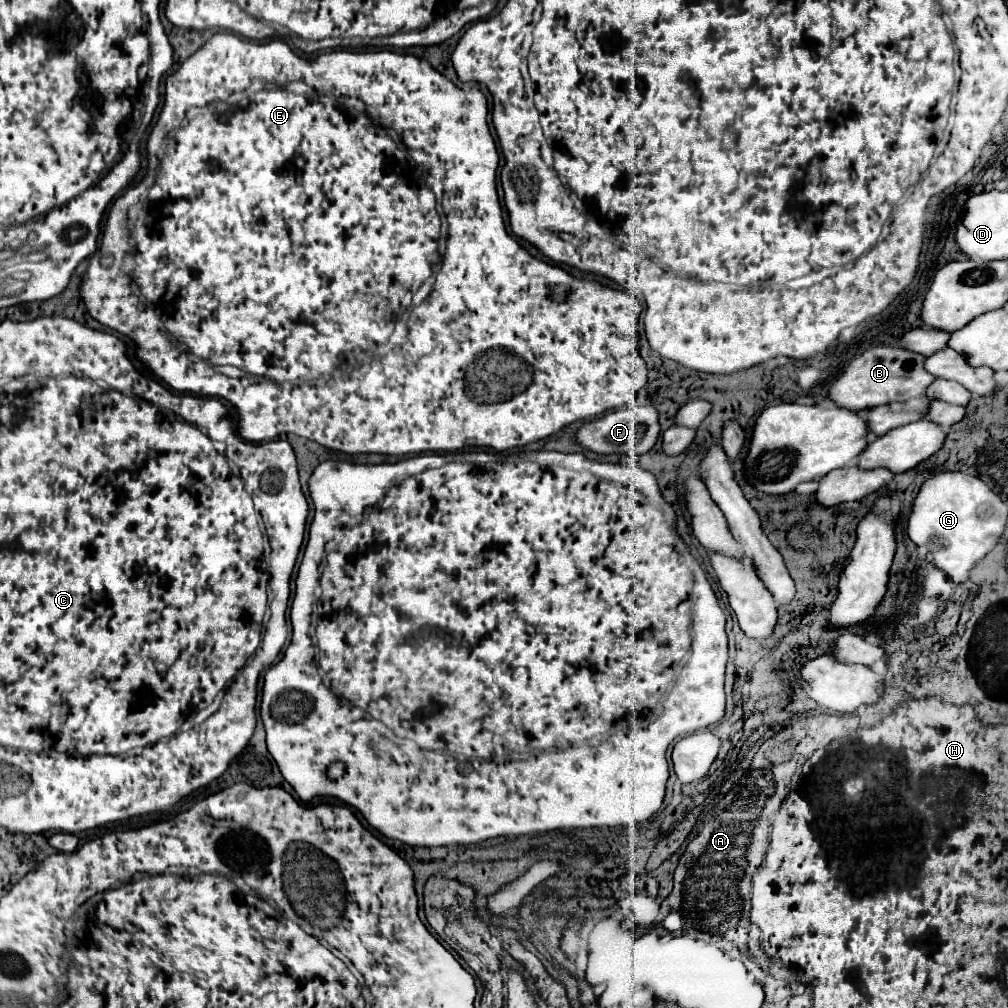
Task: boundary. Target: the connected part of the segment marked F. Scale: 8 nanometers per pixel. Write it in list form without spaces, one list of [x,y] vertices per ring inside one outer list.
[[[628,404],[622,410],[608,412],[602,418],[596,418],[592,422],[586,422],[578,434],[576,440],[596,452],[596,454],[646,454],[660,436],[660,420],[658,410],[654,406],[640,406],[640,404]]]

